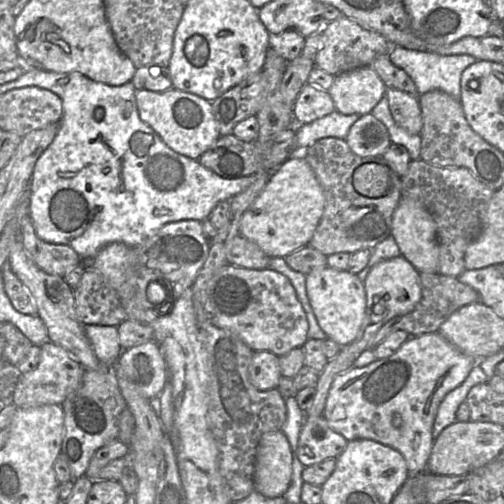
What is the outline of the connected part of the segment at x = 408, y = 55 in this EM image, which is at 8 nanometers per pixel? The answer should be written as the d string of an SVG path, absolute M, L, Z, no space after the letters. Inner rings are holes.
M392 44L391 62L413 80L419 95L443 91L460 101L462 72L477 59L468 54L440 55Z

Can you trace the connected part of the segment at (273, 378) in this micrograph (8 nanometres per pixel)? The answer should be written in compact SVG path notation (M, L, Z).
M269 351L253 353L249 380L255 388L261 391L277 388L281 378L280 357Z

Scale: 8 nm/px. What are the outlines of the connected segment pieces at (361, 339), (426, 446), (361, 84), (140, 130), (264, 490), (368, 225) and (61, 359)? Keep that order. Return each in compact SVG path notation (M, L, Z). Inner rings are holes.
M402 255L377 263L364 280L366 291L365 318L357 338L349 345L348 352L357 359L370 347L378 330L391 319L412 312L422 297L420 272Z
M438 331L410 337L393 355L384 359L377 359L371 364L361 368L352 367L346 372L339 374L330 388L322 416L329 427L344 436L347 441L355 439L371 439L398 450L405 458L409 475L425 472L427 471L427 464L434 444L432 431L439 405L449 392L464 382L475 364L475 359L457 349Z
M370 66L335 75L328 90L336 110L345 115L371 113L386 91L386 85Z
M32 70L6 86L6 92L23 87L50 90L62 100L63 115L58 133L37 160L29 183L29 216L37 236L48 243L71 247L89 262L106 245L121 242L133 247L157 233L165 224L180 220L203 221L215 206L248 188L254 175L237 179L224 178L203 166L199 160L169 148L139 115L132 81L120 86L94 81L79 72ZM97 107L105 110L101 121L94 119Z
M282 430L266 432L259 440L254 472L254 490L268 498L283 496L293 472L290 443Z
M326 137L318 140L305 150L305 159L313 169L325 197L325 209L320 223L309 243L311 247L320 251L325 256L347 252L353 254L363 249L373 249L392 233L392 218L395 209L401 200L401 176L388 165L388 161L379 157L361 157L355 154L346 141L341 138ZM378 163L388 166L392 179L391 190L383 197L369 198L358 193L353 186L353 173L362 164Z
M46 340L40 346L40 361L37 367L27 373L18 374L11 397L18 408L30 408L48 404L61 405L66 397L81 384L85 368L63 347Z

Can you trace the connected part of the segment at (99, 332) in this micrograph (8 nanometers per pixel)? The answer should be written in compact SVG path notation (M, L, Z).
M84 325L84 331L100 363L106 368L112 368L123 351L117 327Z

